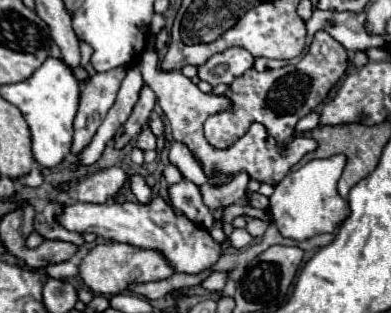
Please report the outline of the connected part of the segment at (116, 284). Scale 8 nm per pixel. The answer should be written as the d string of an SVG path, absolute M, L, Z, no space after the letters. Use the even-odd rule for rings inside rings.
M111 242L103 246L95 246L81 262L79 262L79 276L83 282L101 296L115 296L121 292L127 292L129 284L133 282L155 282L155 280L165 280L173 276L173 268L169 262L155 250L139 250L129 244L121 242Z

